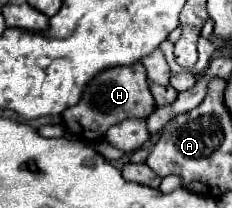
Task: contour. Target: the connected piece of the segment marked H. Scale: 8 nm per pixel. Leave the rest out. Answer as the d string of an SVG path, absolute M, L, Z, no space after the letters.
M134 63L130 67L112 67L94 77L80 103L76 107L70 107L64 111L64 123L72 135L82 137L84 141L98 141L104 137L108 127L124 121L124 119L148 119L152 111L156 109L154 97L148 87L146 69L142 63Z

